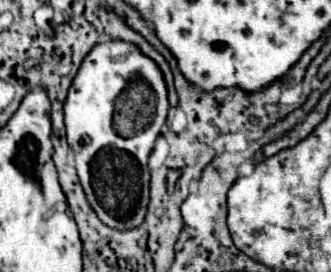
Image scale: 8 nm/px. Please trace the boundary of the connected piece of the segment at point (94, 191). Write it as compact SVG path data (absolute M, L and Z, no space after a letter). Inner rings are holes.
M108 40L96 44L84 58L64 102L64 122L88 204L106 226L132 230L146 220L150 202L148 156L166 122L166 112L162 72L136 46Z

